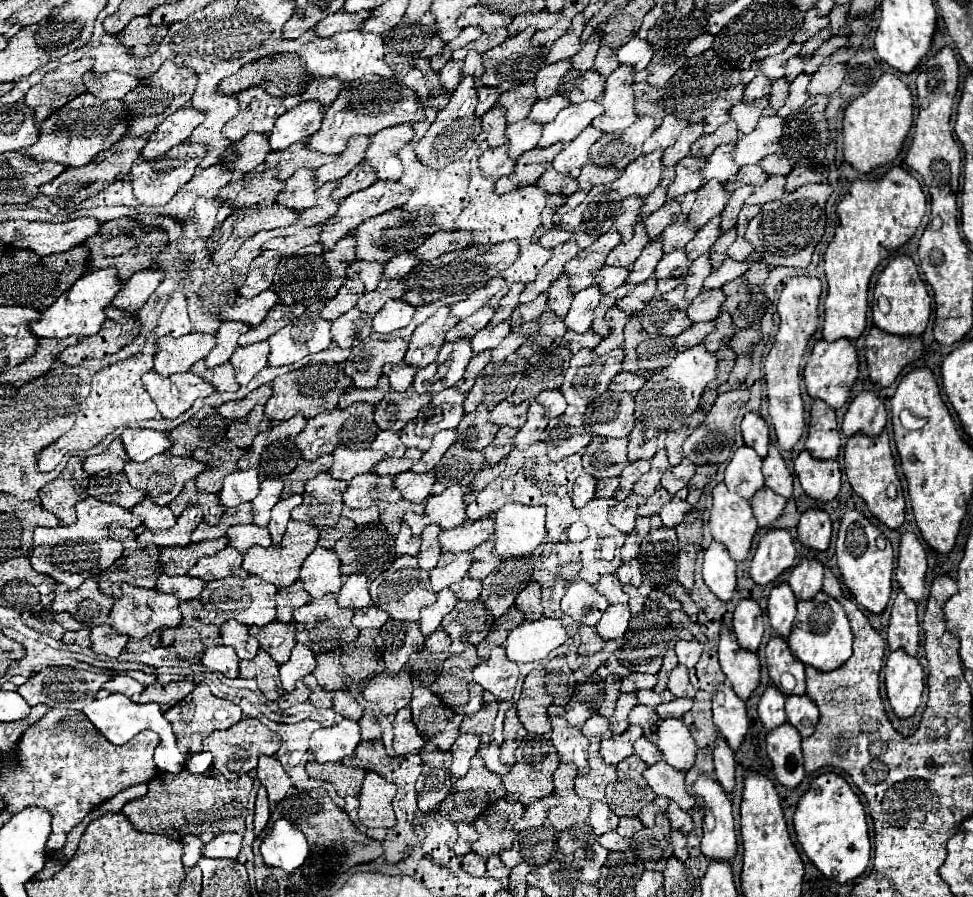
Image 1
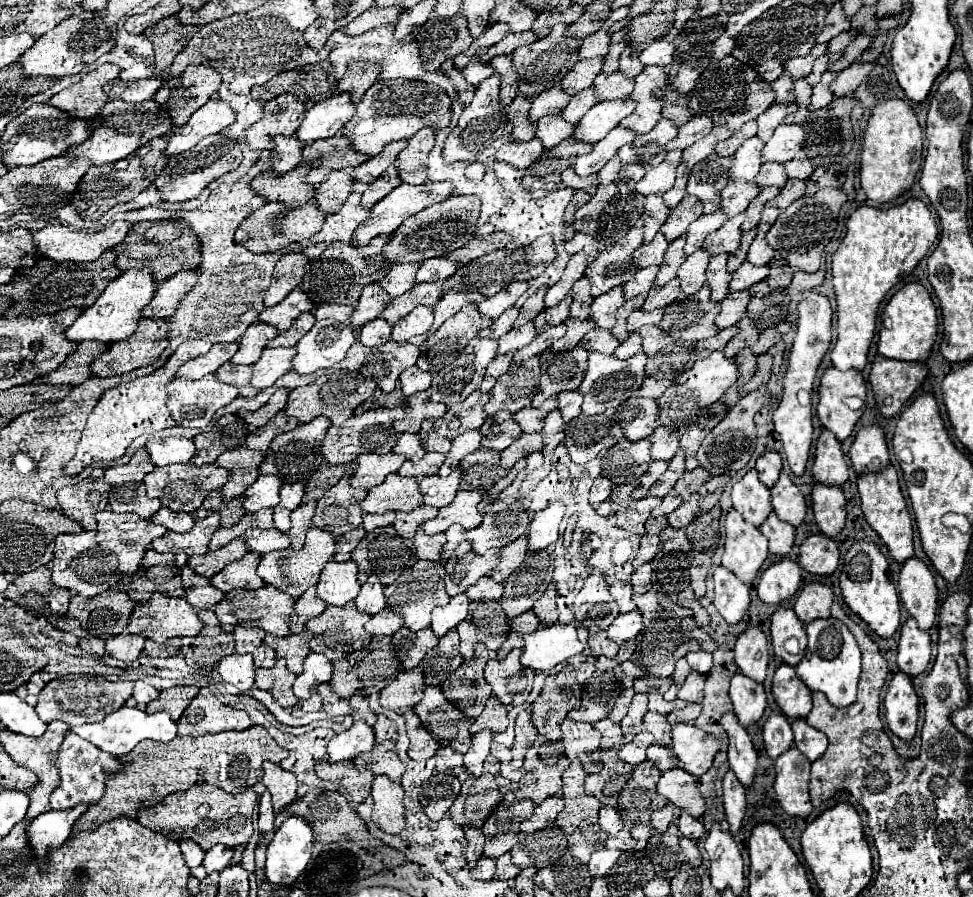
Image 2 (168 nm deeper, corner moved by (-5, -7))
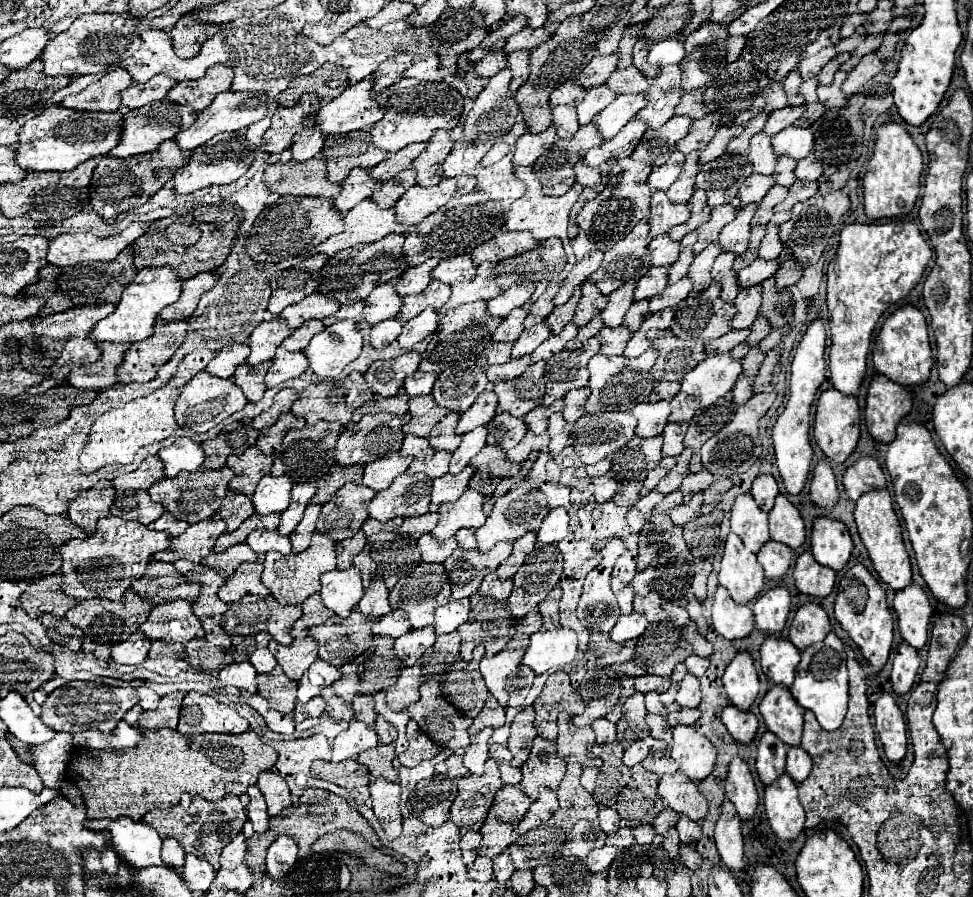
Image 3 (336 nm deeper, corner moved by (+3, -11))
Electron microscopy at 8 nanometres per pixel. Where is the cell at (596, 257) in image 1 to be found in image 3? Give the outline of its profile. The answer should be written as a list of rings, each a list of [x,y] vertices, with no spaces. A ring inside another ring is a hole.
[[[639,222],[627,238],[617,242],[611,250],[605,252],[605,258],[595,274],[591,274],[591,282],[599,288],[603,296],[609,296],[613,290],[627,282],[637,282],[651,268],[647,258],[647,242],[649,242],[649,224]]]

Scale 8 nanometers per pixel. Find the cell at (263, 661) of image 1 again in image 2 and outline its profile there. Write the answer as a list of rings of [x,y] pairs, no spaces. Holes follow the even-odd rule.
[[[277,658],[273,668],[257,668],[255,686],[267,690],[283,708],[291,708],[297,704],[297,696],[293,694],[295,678],[297,676],[287,670],[283,658]]]

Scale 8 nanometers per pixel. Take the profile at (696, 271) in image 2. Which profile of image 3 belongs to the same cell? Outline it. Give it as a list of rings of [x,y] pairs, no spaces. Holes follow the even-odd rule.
[[[711,242],[703,252],[699,252],[691,264],[691,270],[689,270],[689,278],[693,282],[693,292],[701,292],[705,290],[713,280],[711,280],[711,264],[713,260],[721,254],[721,246],[717,242]]]

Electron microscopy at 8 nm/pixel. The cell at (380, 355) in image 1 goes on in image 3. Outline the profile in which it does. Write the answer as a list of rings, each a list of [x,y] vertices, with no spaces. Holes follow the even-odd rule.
[[[409,350],[401,354],[399,358],[377,360],[365,372],[365,380],[375,394],[385,396],[385,398],[395,396],[403,380],[417,370],[419,362],[421,362],[421,356],[415,350]]]

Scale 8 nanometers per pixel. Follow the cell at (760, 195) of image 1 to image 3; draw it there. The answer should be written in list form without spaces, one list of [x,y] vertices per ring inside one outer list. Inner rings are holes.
[[[797,180],[797,182],[789,188],[787,198],[785,198],[779,206],[775,206],[775,212],[779,212],[779,210],[791,210],[793,204],[797,204],[797,202],[801,202],[801,200],[805,200],[805,198],[815,196],[815,192],[817,192],[817,182]]]

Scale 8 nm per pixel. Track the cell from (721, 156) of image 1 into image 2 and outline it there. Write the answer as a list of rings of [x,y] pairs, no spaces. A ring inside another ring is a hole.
[[[757,136],[743,142],[743,146],[735,152],[735,162],[733,162],[731,170],[729,170],[733,182],[753,180],[759,174],[759,168],[763,164],[763,160],[761,160],[763,146],[765,146],[765,142],[761,138],[757,138]]]

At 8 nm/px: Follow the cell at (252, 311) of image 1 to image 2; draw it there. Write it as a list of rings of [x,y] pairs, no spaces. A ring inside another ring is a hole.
[[[295,290],[281,304],[265,308],[263,314],[259,316],[259,320],[265,324],[271,324],[271,326],[277,326],[279,330],[289,330],[291,324],[303,312],[311,312],[311,310],[315,310],[315,306],[317,304],[303,290]]]

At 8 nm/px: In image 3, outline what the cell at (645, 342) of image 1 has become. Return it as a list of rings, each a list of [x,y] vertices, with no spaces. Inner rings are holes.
[[[651,329],[647,332],[651,346],[660,351],[659,356],[655,358],[655,368],[651,368],[651,380],[681,380],[689,370],[693,370],[703,358],[705,358],[705,346],[707,341],[693,338],[690,340],[681,340],[675,338],[669,330]]]

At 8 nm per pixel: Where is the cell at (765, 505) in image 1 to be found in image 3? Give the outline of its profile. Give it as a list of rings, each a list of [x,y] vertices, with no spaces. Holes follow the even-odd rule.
[[[769,540],[761,546],[757,558],[765,570],[765,576],[771,578],[771,580],[781,580],[791,564],[791,554],[793,550],[783,546],[781,542],[775,542],[775,540]]]

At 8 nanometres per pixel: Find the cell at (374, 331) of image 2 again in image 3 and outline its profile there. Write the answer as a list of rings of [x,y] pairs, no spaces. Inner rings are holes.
[[[389,318],[389,320],[383,320],[375,326],[371,326],[371,334],[369,334],[369,342],[375,350],[383,350],[385,346],[389,346],[401,332],[403,324],[395,318]]]

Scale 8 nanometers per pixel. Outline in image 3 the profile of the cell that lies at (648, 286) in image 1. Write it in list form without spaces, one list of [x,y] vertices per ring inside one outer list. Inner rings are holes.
[[[681,278],[675,286],[667,286],[661,294],[657,294],[655,298],[649,300],[649,310],[651,312],[659,312],[663,308],[669,308],[669,306],[675,306],[679,304],[683,298],[687,298],[687,294],[691,292],[693,284],[689,278]]]

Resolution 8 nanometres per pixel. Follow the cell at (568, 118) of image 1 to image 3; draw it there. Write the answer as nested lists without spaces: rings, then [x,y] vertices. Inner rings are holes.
[[[621,94],[611,102],[605,110],[601,110],[595,118],[593,124],[599,132],[601,138],[609,140],[613,138],[643,106],[647,104],[643,94]]]

